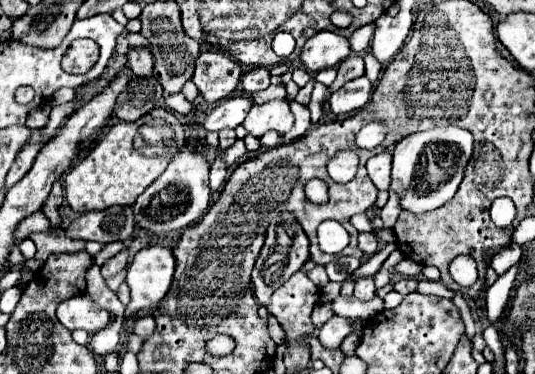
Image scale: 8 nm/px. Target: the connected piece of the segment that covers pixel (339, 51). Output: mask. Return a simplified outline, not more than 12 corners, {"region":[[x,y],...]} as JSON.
{"region":[[318,31],[302,47],[308,71],[336,67],[352,49],[346,37]]}

